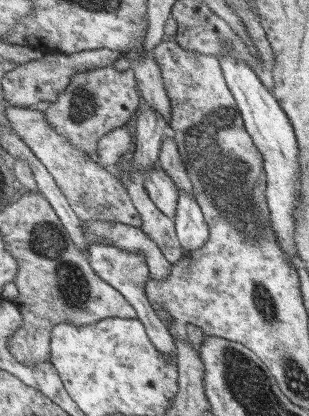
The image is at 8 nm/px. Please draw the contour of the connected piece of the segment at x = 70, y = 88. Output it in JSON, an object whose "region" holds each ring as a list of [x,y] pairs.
{"region":[[[109,65],[73,74],[54,103],[40,106],[51,128],[78,147],[79,151],[83,151],[83,154],[91,157],[91,154],[97,153],[97,144],[101,138],[115,127],[122,127],[125,119],[137,112],[137,93],[133,89],[135,81],[129,72],[129,69],[116,71]]]}

